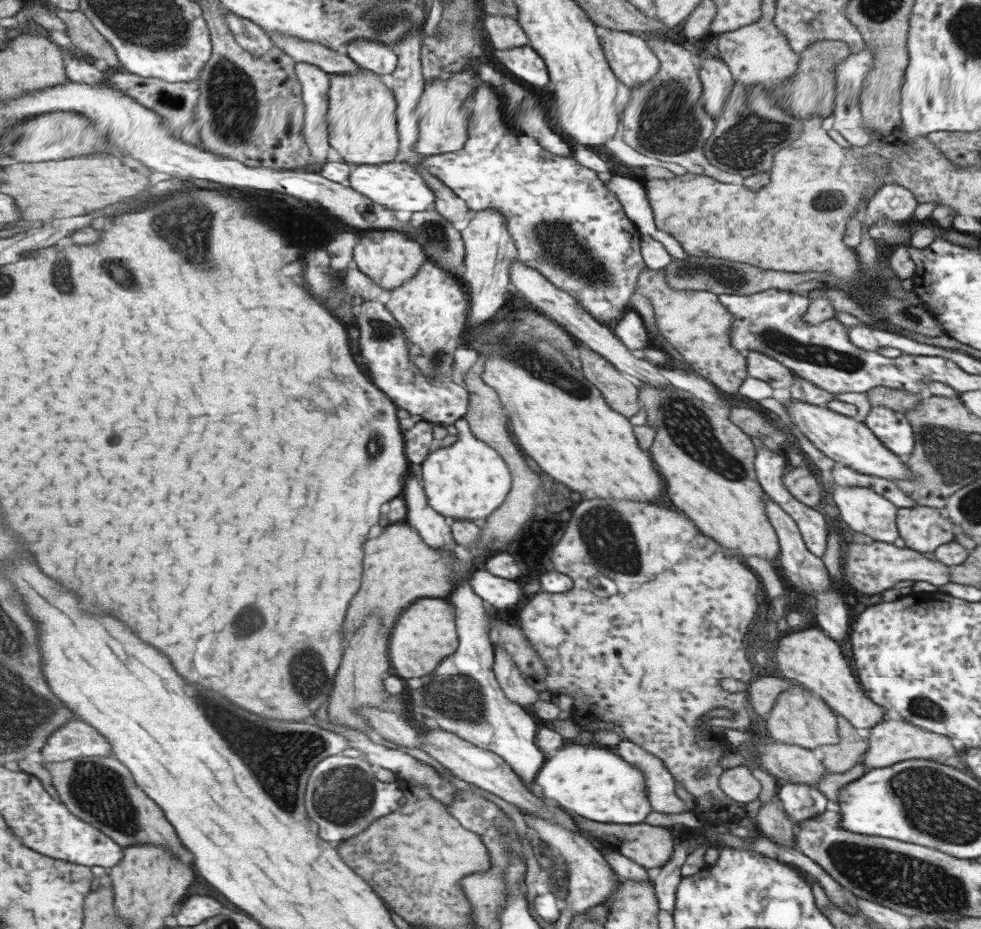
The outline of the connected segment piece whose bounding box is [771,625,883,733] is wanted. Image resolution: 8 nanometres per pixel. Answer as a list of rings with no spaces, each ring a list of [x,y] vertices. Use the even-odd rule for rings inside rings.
[[[813,625],[813,628],[815,630],[805,630],[805,632],[792,630],[780,634],[776,638],[775,658],[771,660],[773,666],[776,666],[783,678],[811,691],[823,700],[832,712],[848,720],[853,728],[864,733],[871,726],[875,727],[877,722],[882,721],[883,708],[879,708],[879,705],[869,700],[867,696],[863,696],[863,690],[855,682],[855,676],[847,668],[847,662],[833,639],[816,626]]]

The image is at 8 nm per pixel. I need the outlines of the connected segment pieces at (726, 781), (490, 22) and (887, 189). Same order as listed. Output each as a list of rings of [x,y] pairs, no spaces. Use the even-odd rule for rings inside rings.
[[[745,766],[725,770],[720,776],[719,785],[725,796],[739,804],[746,804],[758,798],[761,788],[760,782]]]
[[[482,15],[481,28],[487,32],[489,44],[494,49],[503,50],[528,44],[523,29],[513,16]]]
[[[887,183],[881,185],[869,198],[865,213],[860,218],[865,223],[865,228],[869,228],[875,219],[906,221],[912,218],[915,207],[917,206],[911,191],[897,183]]]

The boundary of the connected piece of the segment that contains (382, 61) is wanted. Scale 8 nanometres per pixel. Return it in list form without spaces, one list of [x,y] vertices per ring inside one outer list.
[[[357,38],[344,51],[358,68],[377,75],[389,75],[396,66],[397,56],[393,48],[377,40]]]

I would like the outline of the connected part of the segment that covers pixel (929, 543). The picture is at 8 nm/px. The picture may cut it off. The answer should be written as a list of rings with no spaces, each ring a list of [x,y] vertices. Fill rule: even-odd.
[[[921,505],[913,506],[913,508],[898,508],[896,510],[896,529],[906,548],[917,550],[917,552],[921,553],[933,552],[937,546],[954,540],[951,522],[940,511],[939,509]]]

